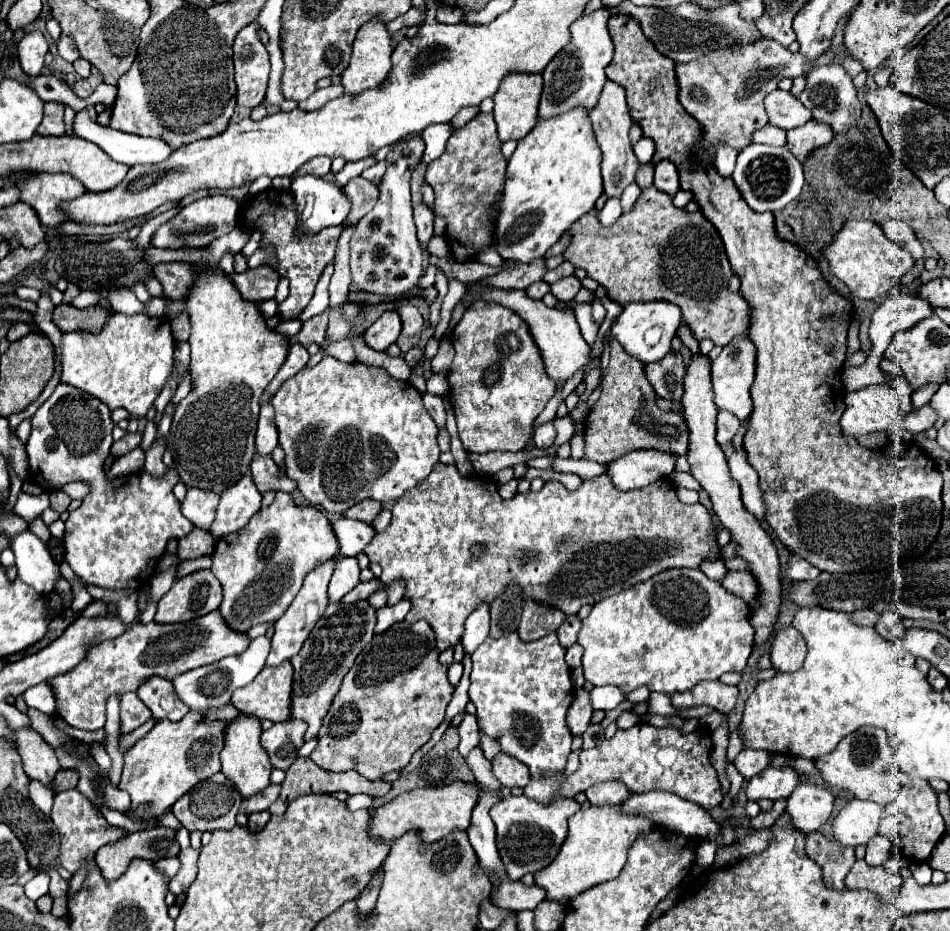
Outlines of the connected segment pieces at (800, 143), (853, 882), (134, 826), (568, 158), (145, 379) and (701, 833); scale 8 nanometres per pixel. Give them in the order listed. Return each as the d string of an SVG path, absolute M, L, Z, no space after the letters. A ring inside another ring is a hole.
M808 121L802 127L796 127L792 131L788 131L788 149L792 149L792 153L802 161L810 155L810 151L814 151L816 147L826 145L828 141L832 141L832 129L826 123L820 121Z
M856 861L850 869L850 873L844 879L846 889L866 889L880 897L882 903L892 905L896 903L896 897L900 895L902 877L888 871L886 867L868 867L866 861Z
M95 805L101 813L104 815L104 818L108 822L108 824L116 827L120 827L129 833L133 833L139 830L145 829L145 825L141 822L134 821L128 818L123 813L119 811L109 809L105 806Z
M572 109L550 121L538 121L536 127L518 141L516 151L508 159L506 183L500 201L494 205L498 217L494 219L494 249L506 261L530 263L544 253L566 233L566 229L586 215L596 199L602 195L602 177L600 177L600 149L592 137L592 125L584 109Z
M114 313L108 319L102 333L92 335L84 331L64 333L62 335L62 381L78 387L92 397L98 397L110 409L122 407L134 417L144 417L152 407L154 399L160 395L166 379L174 367L174 337L170 331L170 323L166 317L146 317L146 315L122 315Z
M652 791L652 793L640 793L640 795L630 795L622 805L622 813L628 815L640 815L650 819L656 825L662 825L666 829L672 829L676 833L684 833L686 837L700 837L706 841L714 841L720 835L720 825L710 817L708 811L704 811L700 805L692 805L690 801L684 801L682 797L676 797L672 793L664 791Z

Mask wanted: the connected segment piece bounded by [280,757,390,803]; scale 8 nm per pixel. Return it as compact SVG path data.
M298 757L292 767L286 771L286 779L282 783L280 799L290 803L302 795L312 793L336 793L346 791L350 795L354 793L366 793L370 797L384 797L390 791L390 783L376 779L368 781L360 777L360 773L328 773L316 765L312 765L312 759Z

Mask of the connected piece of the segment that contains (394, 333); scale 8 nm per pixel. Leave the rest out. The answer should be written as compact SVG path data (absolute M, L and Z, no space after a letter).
M386 311L364 331L364 341L374 351L386 351L392 343L396 343L400 329L402 325L398 313Z

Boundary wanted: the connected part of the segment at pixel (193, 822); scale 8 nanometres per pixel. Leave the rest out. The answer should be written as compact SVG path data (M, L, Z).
M216 773L214 777L208 779L210 787L204 789L202 785L198 789L194 789L192 793L186 793L184 797L180 797L174 805L172 805L172 813L174 817L188 829L188 831L216 831L216 829L232 829L236 825L236 813L240 809L242 803L242 795L230 785L230 781L222 775Z

